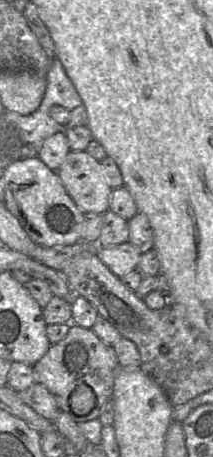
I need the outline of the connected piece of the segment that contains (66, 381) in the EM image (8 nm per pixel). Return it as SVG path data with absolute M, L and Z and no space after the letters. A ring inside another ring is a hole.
M70 323L67 335L55 344L51 344L45 355L33 366L36 382L43 384L54 396L60 411L65 412L74 422L83 423L98 419L103 406L113 399L114 382L120 368L113 346L105 344L93 331L79 325ZM80 384L89 386L95 394L95 405L86 415L76 415L70 407L70 396L73 390Z

